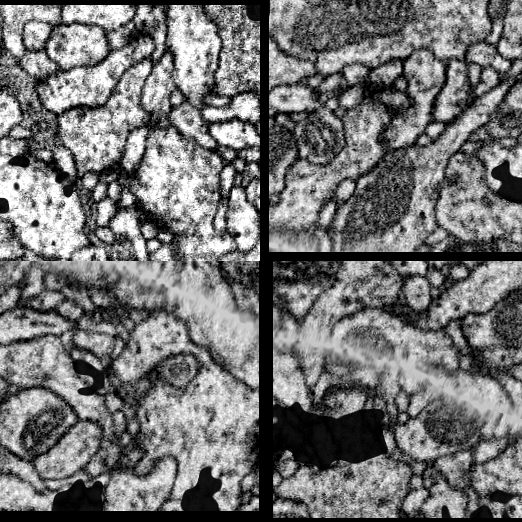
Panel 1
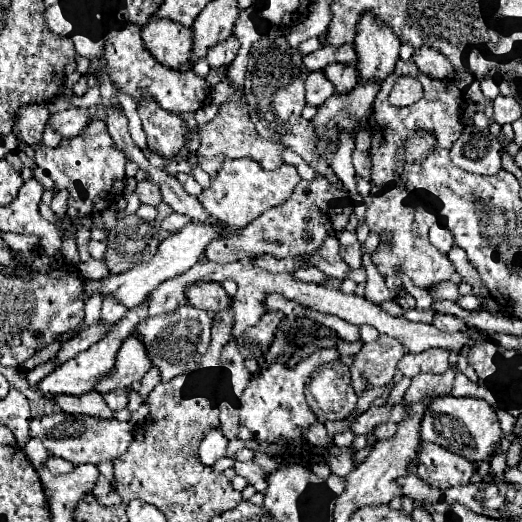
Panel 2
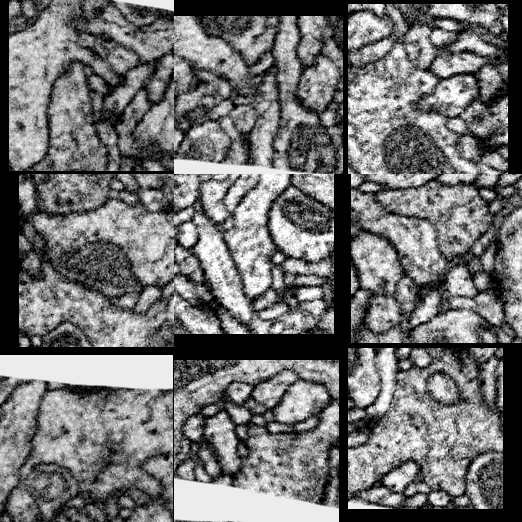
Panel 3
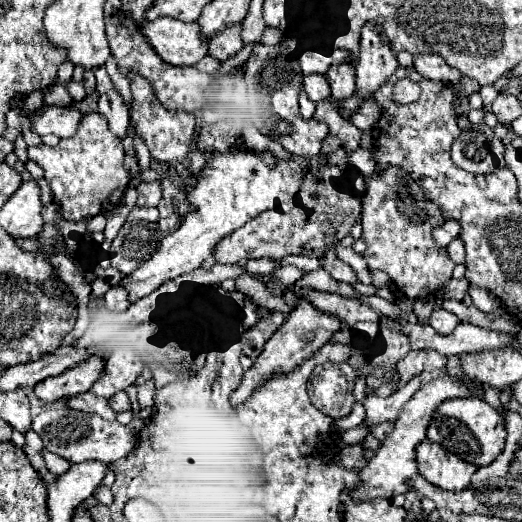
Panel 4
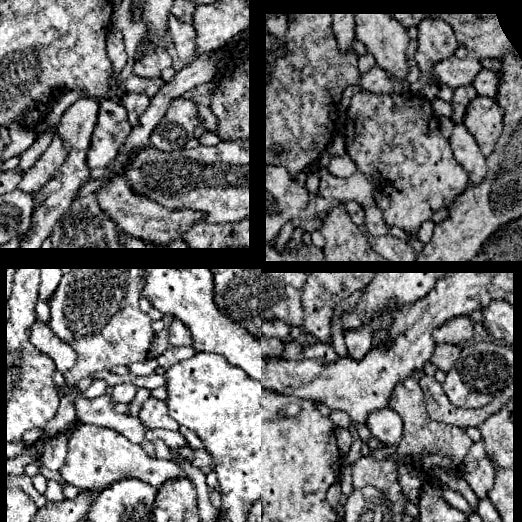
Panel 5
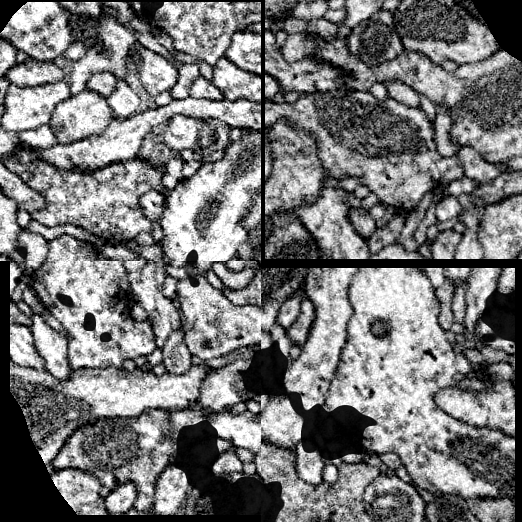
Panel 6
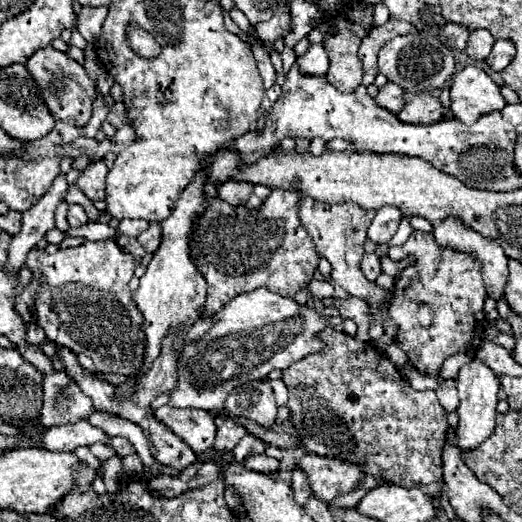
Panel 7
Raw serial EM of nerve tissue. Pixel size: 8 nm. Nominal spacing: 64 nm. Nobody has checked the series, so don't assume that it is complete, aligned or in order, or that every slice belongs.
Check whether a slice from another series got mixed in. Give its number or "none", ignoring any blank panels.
none

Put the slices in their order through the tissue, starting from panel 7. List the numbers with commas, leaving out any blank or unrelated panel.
7, 5, 6, 1, 3, 4, 2

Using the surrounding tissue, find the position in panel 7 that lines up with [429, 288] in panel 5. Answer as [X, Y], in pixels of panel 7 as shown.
[411, 164]

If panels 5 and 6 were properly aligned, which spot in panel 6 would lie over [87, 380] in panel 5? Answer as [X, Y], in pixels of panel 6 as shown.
[457, 172]

